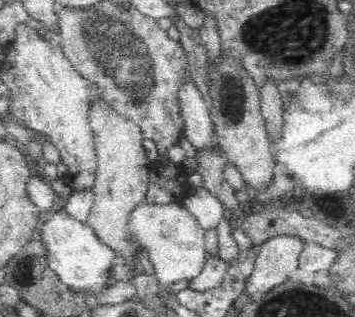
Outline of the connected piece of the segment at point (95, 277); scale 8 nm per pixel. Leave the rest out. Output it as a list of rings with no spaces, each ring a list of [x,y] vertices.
[[[60,207],[42,211],[36,234],[45,241],[49,267],[68,288],[69,296],[83,299],[84,294],[94,294],[98,300],[104,292],[110,290],[114,284],[113,262],[118,256],[110,245],[101,241],[101,237],[90,225],[72,218]]]

